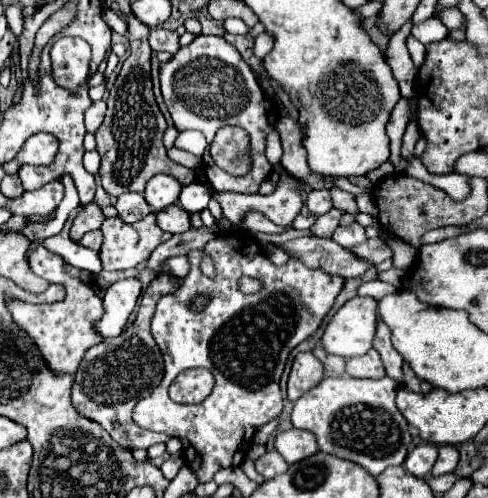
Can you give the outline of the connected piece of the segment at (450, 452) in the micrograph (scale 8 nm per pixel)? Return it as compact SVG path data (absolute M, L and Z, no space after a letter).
M440 446L440 456L432 468L432 474L434 476L448 474L456 468L456 464L458 464L458 450L454 446Z

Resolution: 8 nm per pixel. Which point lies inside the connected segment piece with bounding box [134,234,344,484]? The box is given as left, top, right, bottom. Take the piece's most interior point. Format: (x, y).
(243, 342)

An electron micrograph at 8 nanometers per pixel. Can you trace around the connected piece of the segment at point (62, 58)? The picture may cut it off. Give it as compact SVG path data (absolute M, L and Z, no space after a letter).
M60 38L52 44L52 76L56 84L68 90L76 90L80 84L88 82L88 86L102 84L104 76L96 72L88 78L90 64L90 48L80 38Z

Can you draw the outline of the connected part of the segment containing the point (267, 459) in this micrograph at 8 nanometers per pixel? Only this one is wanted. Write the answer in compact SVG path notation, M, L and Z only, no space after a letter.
M272 450L272 452L266 452L262 458L256 460L256 470L266 480L270 480L270 478L274 478L278 474L284 474L288 470L288 464L286 464L286 460L276 450Z

